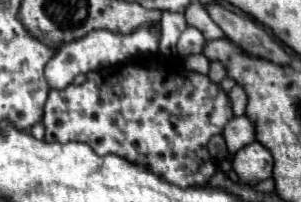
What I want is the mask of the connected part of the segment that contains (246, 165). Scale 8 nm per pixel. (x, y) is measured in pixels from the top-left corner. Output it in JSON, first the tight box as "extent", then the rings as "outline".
{"extent":[232,141,272,185],"outline":[[[258,141],[242,147],[232,157],[232,167],[242,183],[256,185],[268,177],[272,177],[272,155],[264,145],[258,145]]]}

